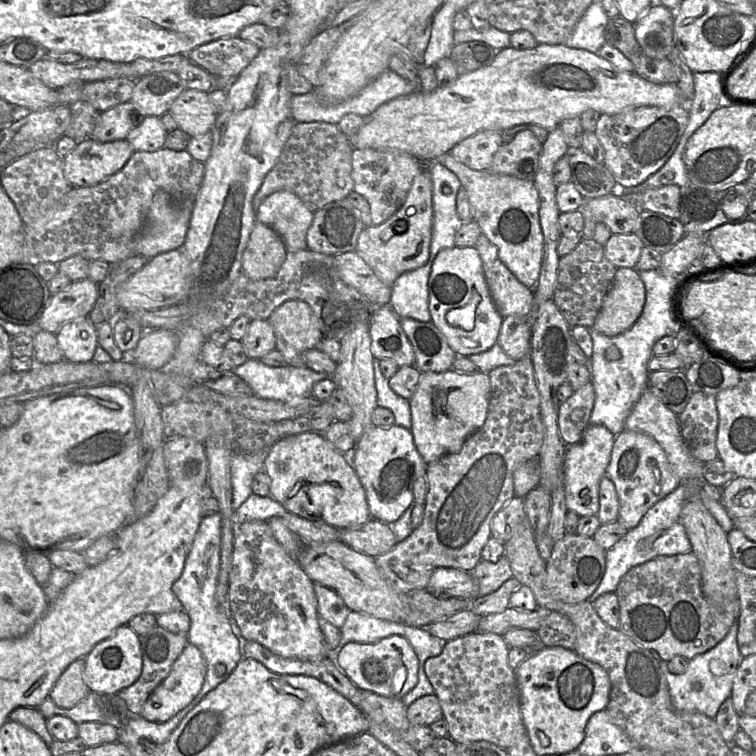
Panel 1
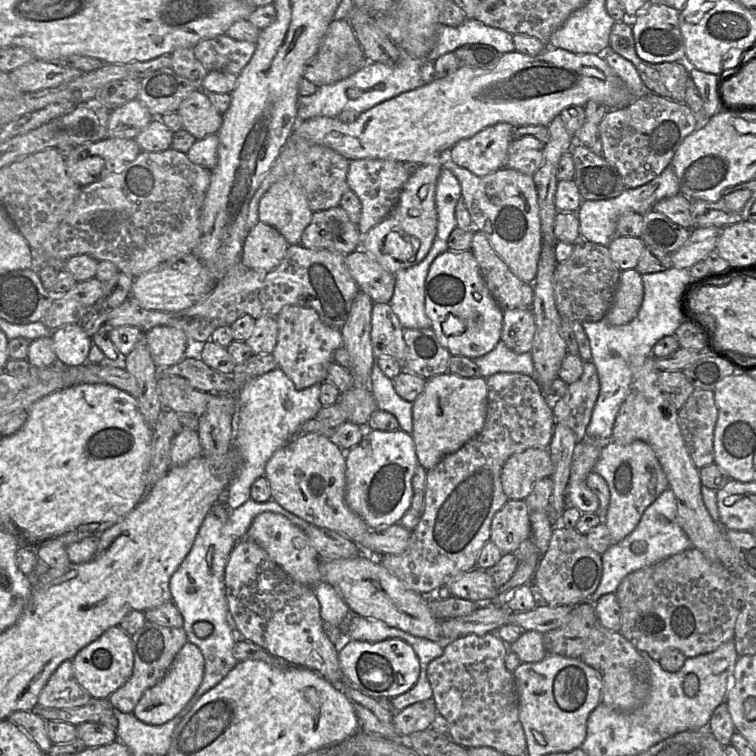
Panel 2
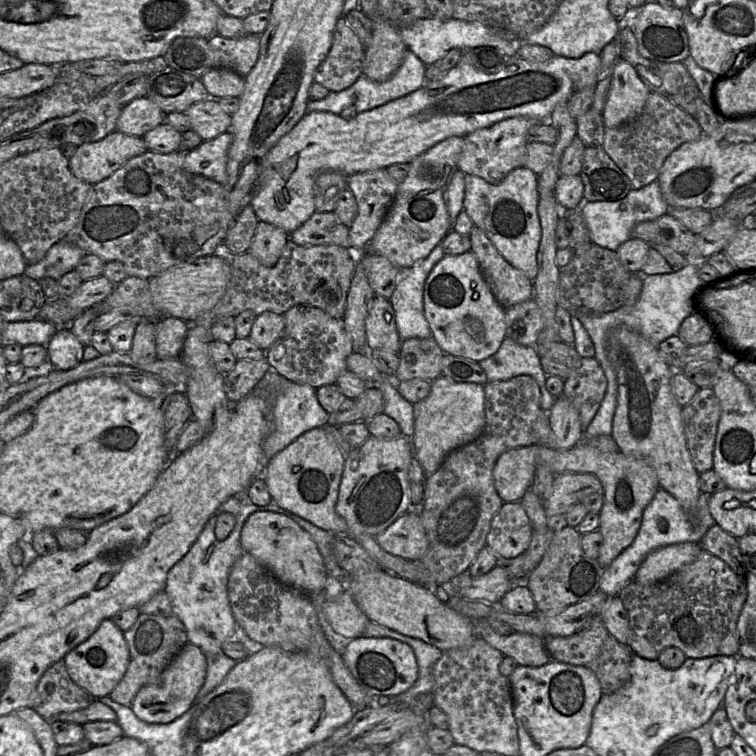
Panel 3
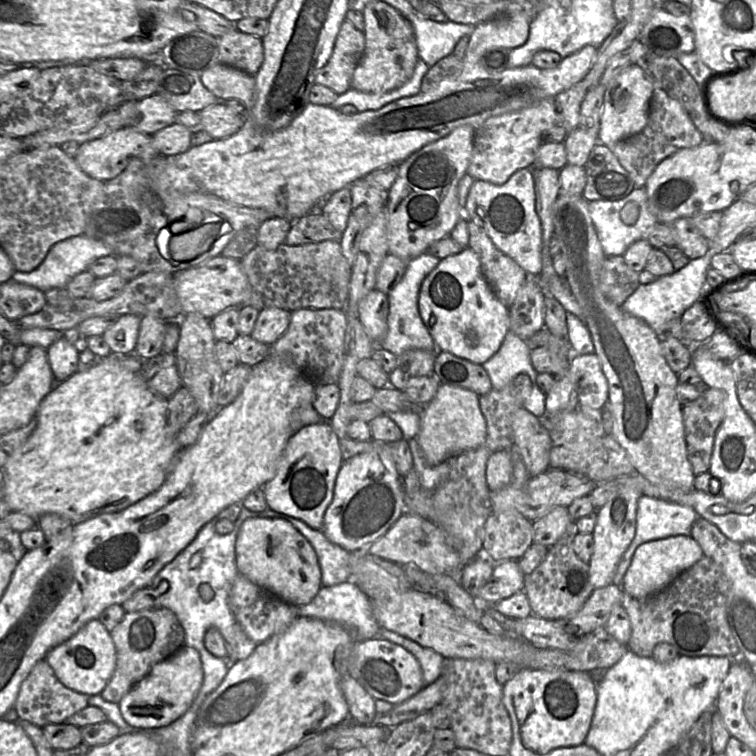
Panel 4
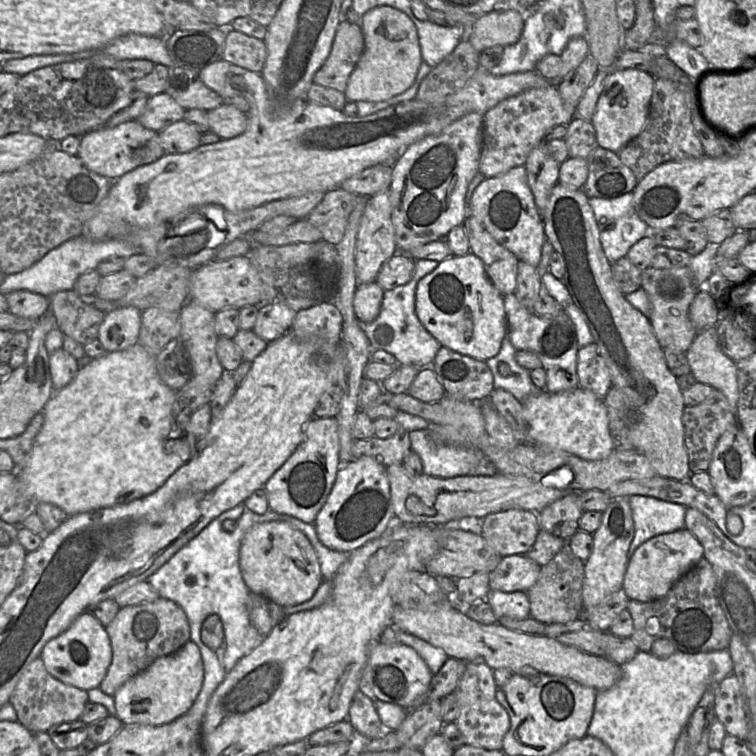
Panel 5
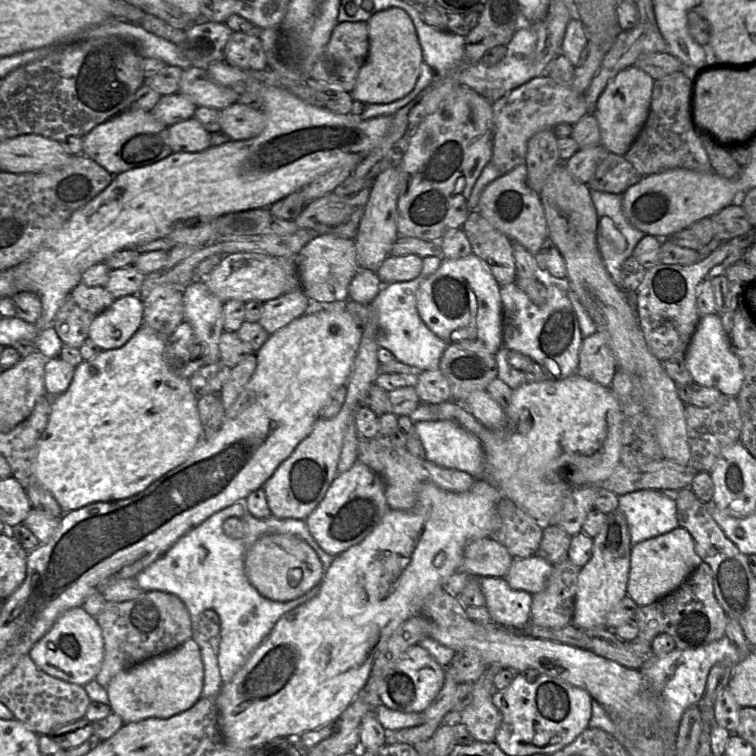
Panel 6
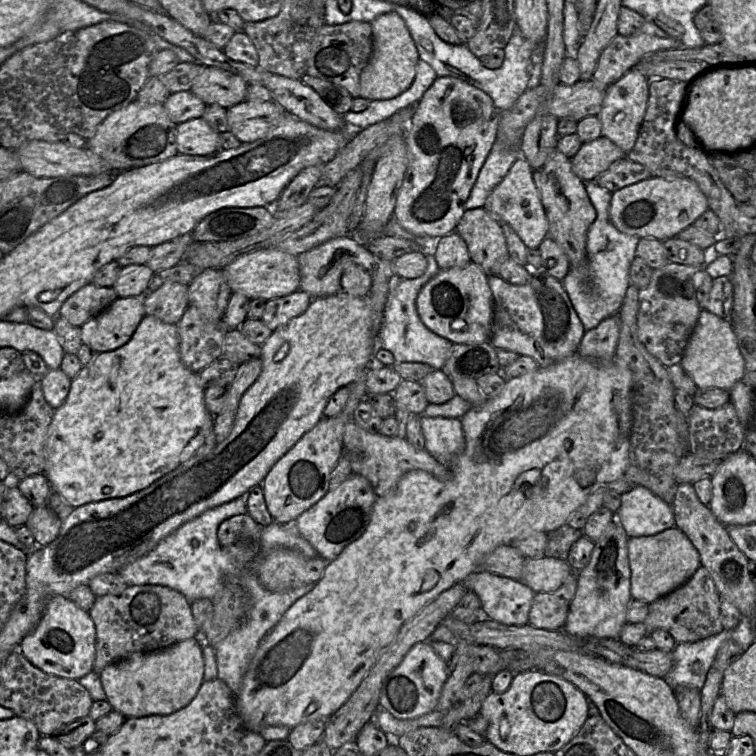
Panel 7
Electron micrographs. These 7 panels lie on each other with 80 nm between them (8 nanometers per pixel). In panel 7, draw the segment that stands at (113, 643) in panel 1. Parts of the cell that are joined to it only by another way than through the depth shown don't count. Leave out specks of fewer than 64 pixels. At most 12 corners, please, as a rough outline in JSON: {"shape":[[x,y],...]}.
{"shape":[[51,596],[18,650],[42,671],[93,671],[87,611]]}

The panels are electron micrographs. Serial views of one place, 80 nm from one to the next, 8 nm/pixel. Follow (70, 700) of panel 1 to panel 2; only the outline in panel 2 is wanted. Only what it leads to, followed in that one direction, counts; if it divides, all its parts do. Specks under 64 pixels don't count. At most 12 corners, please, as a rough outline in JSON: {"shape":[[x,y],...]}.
{"shape":[[64,661],[41,691],[37,707],[72,709],[91,695]]}

